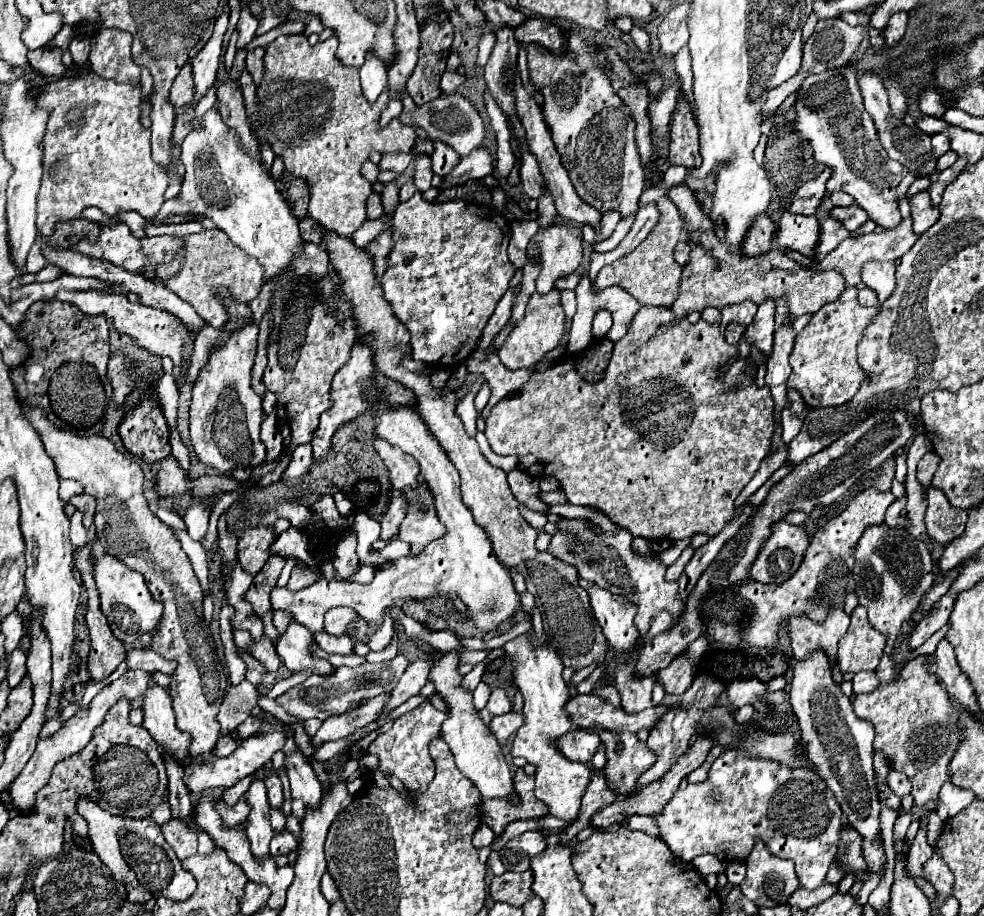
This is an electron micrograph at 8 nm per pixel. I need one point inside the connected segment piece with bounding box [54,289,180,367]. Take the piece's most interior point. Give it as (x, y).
(151, 328)

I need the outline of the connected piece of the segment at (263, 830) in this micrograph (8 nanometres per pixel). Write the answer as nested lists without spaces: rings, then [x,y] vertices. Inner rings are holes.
[[[252,779],[250,789],[246,791],[246,801],[250,805],[250,813],[246,819],[246,835],[252,843],[252,853],[254,857],[268,857],[268,845],[274,831],[270,827],[270,805],[262,779]]]

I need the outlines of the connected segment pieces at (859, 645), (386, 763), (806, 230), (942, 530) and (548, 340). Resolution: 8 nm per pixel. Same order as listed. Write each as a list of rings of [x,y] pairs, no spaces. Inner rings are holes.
[[[858,605],[852,613],[852,623],[838,643],[840,669],[846,673],[874,671],[886,647],[886,635],[876,631],[866,617],[866,609]]]
[[[424,701],[416,709],[408,711],[402,717],[398,717],[390,731],[378,735],[376,741],[368,747],[368,753],[378,755],[378,759],[380,759],[378,769],[386,777],[394,775],[404,783],[406,789],[422,793],[430,785],[430,781],[434,777],[434,761],[432,761],[432,757],[428,753],[428,745],[430,745],[432,737],[440,735],[440,727],[444,723],[444,717],[446,717],[446,713],[434,709],[428,701]]]
[[[784,213],[778,221],[776,245],[782,249],[790,247],[802,255],[808,255],[816,247],[818,229],[820,229],[820,223],[814,215],[804,217],[804,215]]]
[[[928,487],[928,511],[926,511],[926,533],[932,541],[948,545],[956,537],[964,533],[968,511],[956,509],[948,503],[948,499],[938,491]]]
[[[552,289],[552,293],[546,293],[546,295],[532,293],[530,305],[526,307],[524,317],[516,323],[514,331],[508,335],[508,339],[500,347],[498,357],[508,369],[532,367],[538,361],[542,361],[546,353],[550,353],[554,347],[558,347],[562,343],[564,331],[566,331],[566,315],[560,305],[560,291]]]

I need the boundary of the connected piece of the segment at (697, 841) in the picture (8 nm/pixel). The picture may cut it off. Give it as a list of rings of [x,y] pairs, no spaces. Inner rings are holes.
[[[732,749],[712,763],[704,783],[678,789],[664,813],[654,819],[660,825],[662,841],[686,863],[702,853],[712,853],[720,861],[746,861],[754,837],[762,837],[772,853],[796,863],[800,885],[810,891],[826,879],[844,825],[834,793],[814,769],[784,767],[780,761],[758,759]],[[714,789],[720,789],[720,801],[712,799]]]

